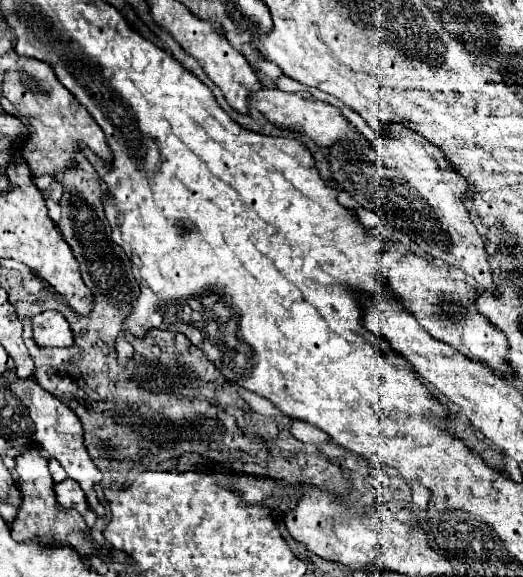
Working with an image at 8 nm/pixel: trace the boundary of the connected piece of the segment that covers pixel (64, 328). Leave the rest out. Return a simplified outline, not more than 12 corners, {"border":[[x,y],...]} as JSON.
{"border":[[58,311],[32,317],[42,347],[72,347],[74,333]]}

